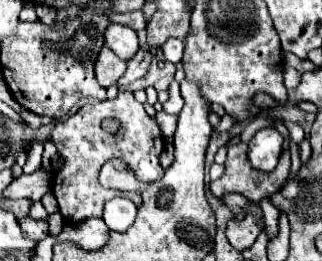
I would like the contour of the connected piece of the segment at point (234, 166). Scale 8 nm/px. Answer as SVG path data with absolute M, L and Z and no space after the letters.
M239 142L227 150L225 174L219 180L211 182L209 190L219 200L223 200L225 194L229 192L239 192L253 200L265 198L281 190L281 184L285 184L289 176L289 166L291 166L291 158L289 158L289 150L285 150L279 160L279 166L271 174L257 172L255 168L251 168L247 160L247 146Z

